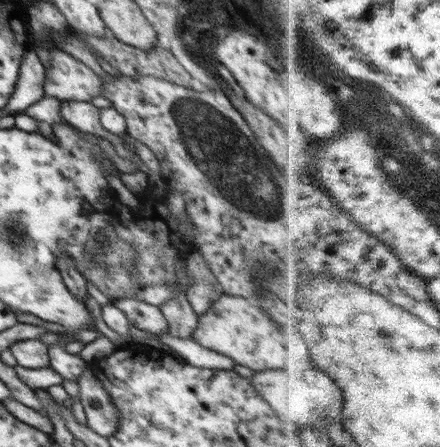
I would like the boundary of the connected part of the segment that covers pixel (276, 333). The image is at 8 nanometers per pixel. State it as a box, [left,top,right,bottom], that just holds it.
[192,293,289,371]

